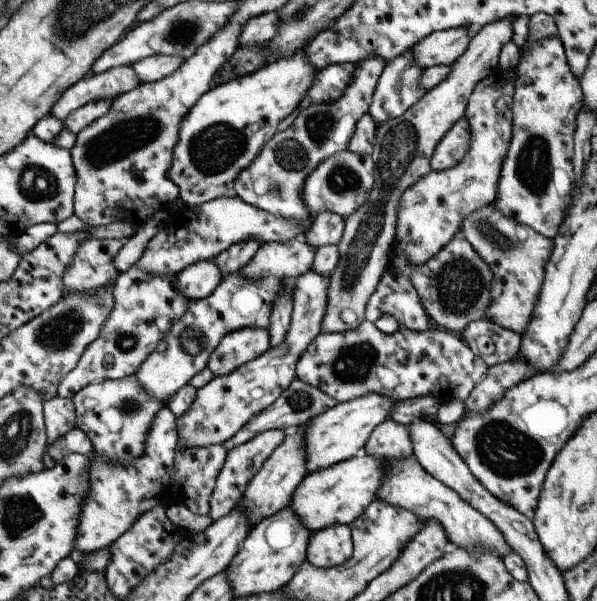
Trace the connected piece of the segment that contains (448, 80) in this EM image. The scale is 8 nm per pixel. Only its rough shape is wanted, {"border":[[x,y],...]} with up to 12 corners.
{"border":[[511,18],[375,128],[367,199],[344,218],[320,331],[343,333],[387,267],[404,191],[430,169]]}

